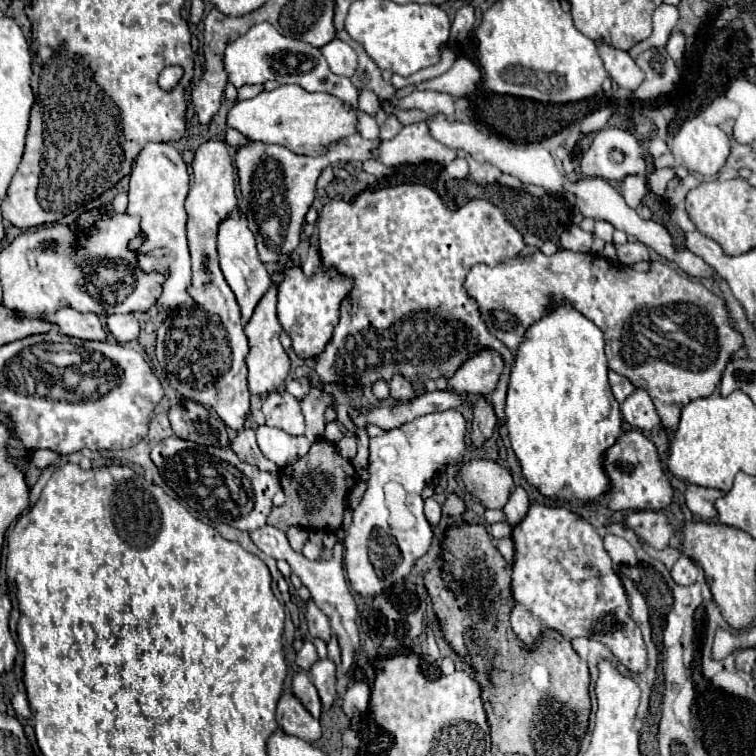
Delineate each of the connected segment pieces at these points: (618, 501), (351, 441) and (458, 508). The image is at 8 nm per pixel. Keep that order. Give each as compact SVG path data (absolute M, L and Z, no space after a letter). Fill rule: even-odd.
M631 429L623 433L621 439L617 439L617 443L607 451L605 471L611 479L609 507L615 511L623 511L623 509L661 511L669 507L673 501L673 487L663 471L663 463L659 459L657 447L639 429Z
M345 435L345 437L337 443L337 449L339 449L339 453L341 453L345 459L353 459L353 457L355 457L355 449L357 449L355 437Z
M447 493L443 503L443 513L447 517L461 517L465 513L465 501L457 493Z

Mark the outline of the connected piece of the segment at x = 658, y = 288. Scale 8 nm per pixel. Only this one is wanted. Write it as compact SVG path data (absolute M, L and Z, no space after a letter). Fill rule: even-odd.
M559 249L555 255L545 255L535 251L531 255L505 261L497 267L475 265L465 279L465 289L477 299L481 317L485 319L489 331L493 331L493 335L497 335L511 349L517 349L525 341L525 331L543 319L553 309L553 303L569 303L605 333L609 369L627 377L635 387L643 387L649 393L661 417L661 427L667 433L677 431L681 409L689 401L715 393L729 357L743 347L743 335L733 327L723 297L711 293L701 283L691 281L661 261L651 261L649 271L639 273L601 255L593 257L593 253Z

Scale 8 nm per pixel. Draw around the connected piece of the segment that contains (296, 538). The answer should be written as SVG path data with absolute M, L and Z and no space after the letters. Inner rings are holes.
M291 527L287 532L287 539L295 551L301 553L303 545L308 540L309 530L303 527Z

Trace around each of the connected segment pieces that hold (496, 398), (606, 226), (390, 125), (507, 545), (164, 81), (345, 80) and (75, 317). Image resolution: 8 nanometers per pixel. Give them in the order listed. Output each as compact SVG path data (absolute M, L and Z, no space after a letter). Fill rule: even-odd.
M505 363L505 371L503 371L503 377L499 379L499 385L497 385L497 389L489 395L489 401L491 401L491 405L493 405L493 409L495 409L495 415L497 415L497 419L499 419L499 423L497 423L497 429L505 423L505 393L507 393L507 383L509 383L509 367L507 367L507 363Z
M597 221L595 223L595 237L601 237L605 243L609 243L611 241L611 237L613 237L613 225L611 223L605 223L605 221Z
M389 115L387 121L385 121L385 125L381 127L381 135L379 135L381 141L389 141L389 139L393 139L393 137L401 131L401 127L403 127L403 125L397 121L397 117Z
M501 539L499 545L497 545L499 553L505 557L505 561L511 565L513 563L513 555L515 555L515 549L513 549L513 541L511 539Z
M165 67L165 71L161 71L161 75L159 75L159 85L165 91L169 91L169 89L173 89L177 85L181 75L183 75L181 67Z
M259 23L253 25L245 35L241 35L237 41L229 43L225 49L225 69L229 73L229 81L239 89L249 83L265 83L269 79L279 83L295 83L301 85L305 91L325 91L331 95L337 95L339 99L357 105L359 89L351 83L349 77L335 75L321 49L311 47L309 43L293 37L281 35L271 23Z
M63 307L51 315L41 315L41 319L55 323L59 333L65 335L89 341L107 341L107 327L95 313L81 313L71 307Z

